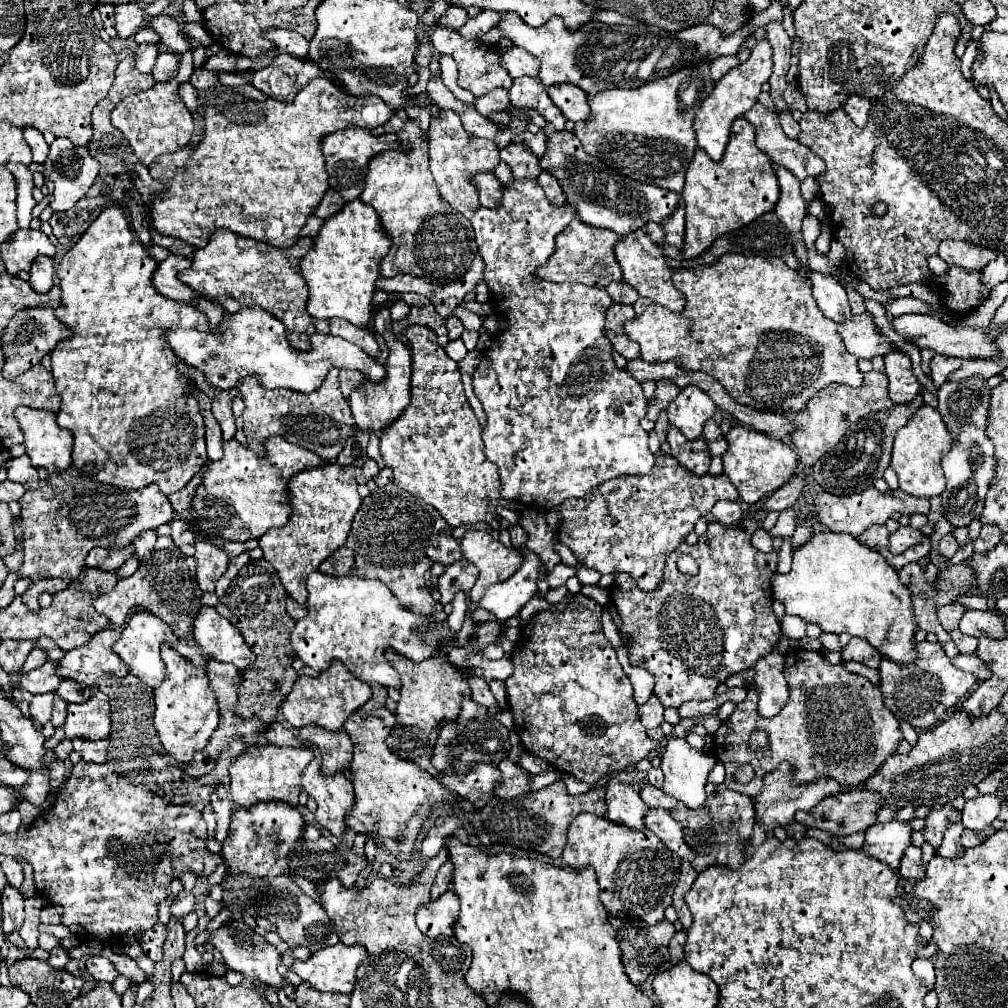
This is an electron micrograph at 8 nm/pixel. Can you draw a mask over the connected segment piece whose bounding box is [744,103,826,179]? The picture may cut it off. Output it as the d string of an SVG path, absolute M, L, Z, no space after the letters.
M756 103L750 111L746 111L744 119L756 127L756 145L768 153L774 163L784 165L798 179L818 177L826 173L822 159L816 157L800 141L788 139L780 127L778 115L762 103Z

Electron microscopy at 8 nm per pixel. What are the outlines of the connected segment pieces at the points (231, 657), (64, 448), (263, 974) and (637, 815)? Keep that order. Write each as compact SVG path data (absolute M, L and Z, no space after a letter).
M206 605L206 607L200 609L198 617L194 619L194 629L192 629L192 633L194 633L196 645L198 645L198 647L204 651L204 655L208 655L208 657L216 657L218 661L234 663L238 669L244 669L244 667L252 665L254 659L256 659L254 653L250 651L250 647L246 645L242 633L240 633L228 619L220 617L218 611L216 611L216 607L208 607L208 605Z
M18 407L16 419L24 433L26 453L34 467L62 471L72 465L74 439L68 429L58 427L54 411Z
M236 919L230 921L228 925L224 925L224 927L220 927L220 929L216 929L216 931L212 933L210 943L222 953L224 963L226 963L228 969L242 973L242 975L248 977L248 979L258 979L258 981L262 981L264 985L272 985L274 989L282 989L282 987L288 985L288 983L284 981L284 977L276 971L276 967L280 965L282 955L280 955L270 943L266 943L264 937L258 935L258 933L256 933L252 927L248 927L246 923L236 921Z
M612 779L606 789L606 805L606 819L618 825L628 825L634 831L642 831L646 827L644 815L648 811L648 805L640 799L638 791L632 785Z

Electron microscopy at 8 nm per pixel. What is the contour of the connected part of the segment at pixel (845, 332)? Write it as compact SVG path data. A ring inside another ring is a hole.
M868 311L862 315L854 315L846 323L838 325L838 333L844 339L846 349L860 359L872 359L876 355L884 357L890 351L898 349L886 335L880 333L874 323L874 315Z

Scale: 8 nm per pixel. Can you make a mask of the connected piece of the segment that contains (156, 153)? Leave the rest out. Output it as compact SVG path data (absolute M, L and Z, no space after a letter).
M186 51L182 55L180 73L174 79L170 79L166 83L154 83L148 91L134 93L134 95L126 97L112 111L112 125L124 133L128 145L134 149L134 155L138 157L138 161L142 165L150 167L156 157L160 157L164 153L180 151L182 147L186 147L190 143L190 137L192 137L192 131L194 131L194 119L188 113L186 105L182 103L182 99L178 95L178 87L182 83L190 81L192 73L194 73L192 51Z

